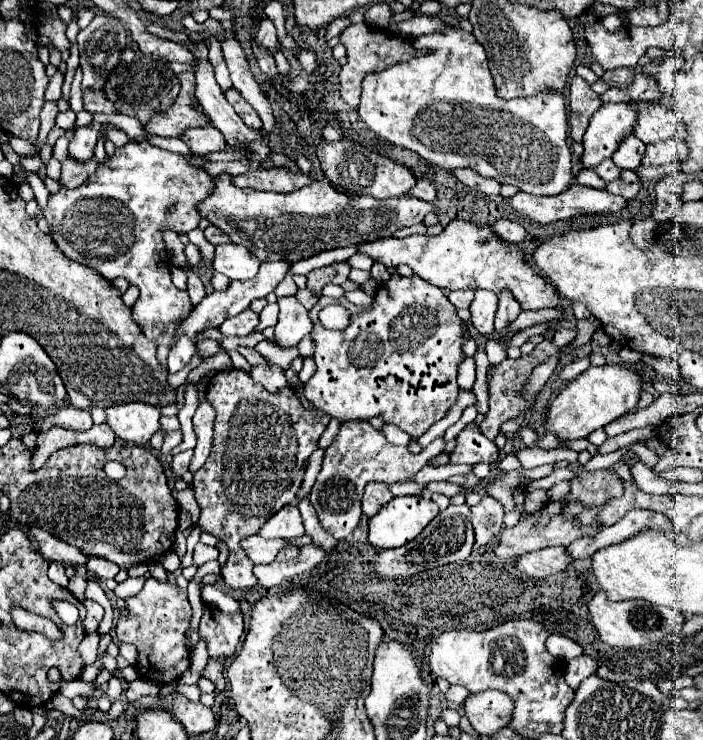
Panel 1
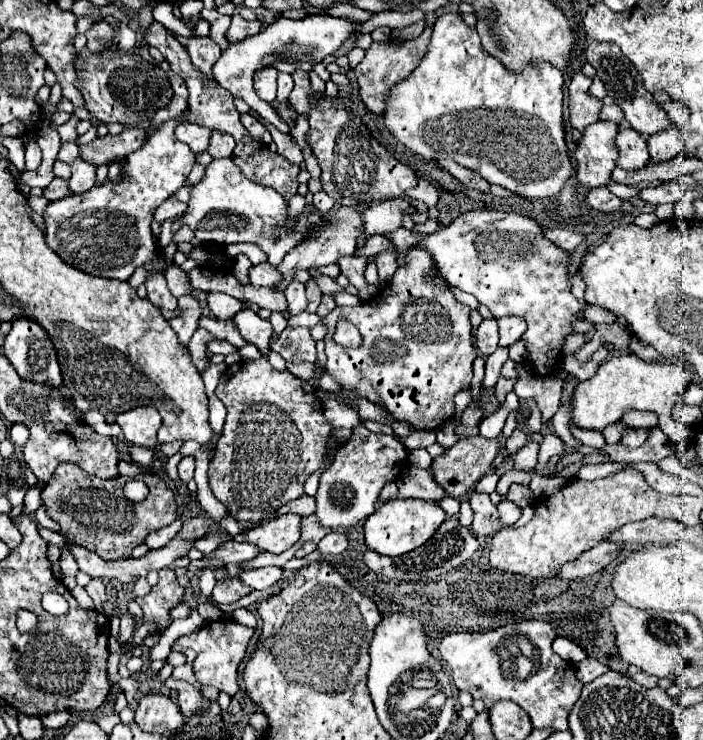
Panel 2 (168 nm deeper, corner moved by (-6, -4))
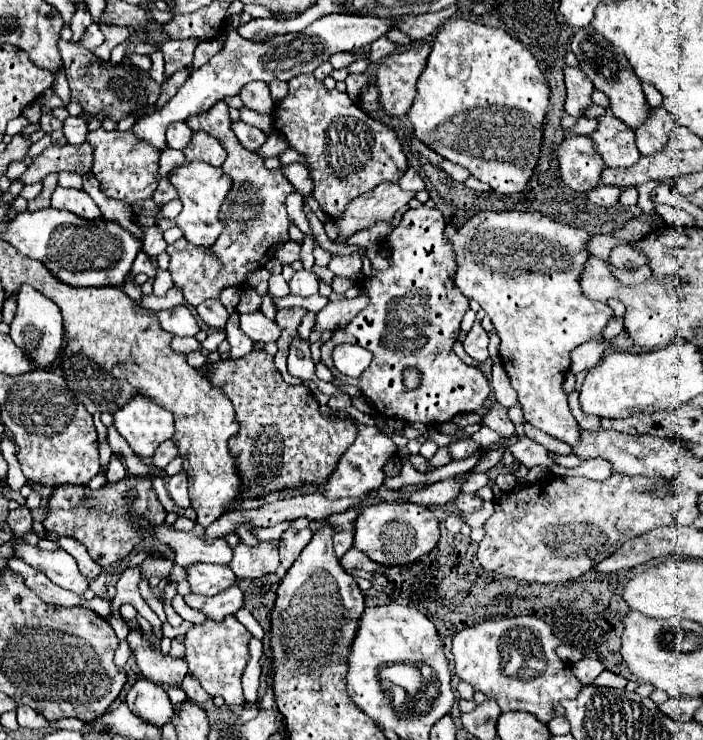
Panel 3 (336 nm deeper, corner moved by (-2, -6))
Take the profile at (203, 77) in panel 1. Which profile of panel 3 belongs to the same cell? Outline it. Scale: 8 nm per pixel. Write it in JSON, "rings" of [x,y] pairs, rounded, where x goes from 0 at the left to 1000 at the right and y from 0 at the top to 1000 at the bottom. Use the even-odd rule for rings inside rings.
{"rings":[[[296,54],[296,57],[287,57],[279,62],[279,70],[276,70],[276,92],[284,92],[290,89],[302,76],[307,76],[313,68],[319,65],[319,57],[313,54]]]}

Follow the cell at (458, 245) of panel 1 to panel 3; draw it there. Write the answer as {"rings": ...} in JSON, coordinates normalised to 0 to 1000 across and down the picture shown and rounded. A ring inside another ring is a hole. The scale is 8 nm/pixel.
{"rings":[[[683,286],[677,289],[674,295],[669,295],[651,314],[646,322],[640,322],[640,330],[643,335],[649,338],[649,354],[651,354],[651,368],[649,368],[649,384],[651,389],[657,392],[657,397],[669,405],[677,405],[686,419],[694,424],[694,430],[700,432],[708,454],[711,454],[711,486],[714,486],[714,495],[725,511],[725,519],[728,524],[737,530],[737,541],[740,541],[740,549],[743,549],[743,557],[745,557],[745,565],[768,578],[771,584],[794,592],[794,595],[802,595],[802,597],[822,597],[822,570],[817,568],[811,551],[808,551],[808,532],[799,527],[799,516],[805,511],[805,503],[811,497],[811,476],[831,465],[831,462],[839,462],[845,457],[853,457],[856,454],[856,446],[862,443],[865,432],[871,430],[871,416],[859,408],[851,408],[851,405],[839,405],[828,397],[828,389],[825,389],[825,376],[828,376],[828,368],[831,368],[831,359],[834,359],[834,351],[842,346],[836,341],[836,327],[839,327],[839,316],[834,311],[822,311],[822,308],[814,308],[814,305],[802,305],[802,303],[794,303],[765,286]]]}

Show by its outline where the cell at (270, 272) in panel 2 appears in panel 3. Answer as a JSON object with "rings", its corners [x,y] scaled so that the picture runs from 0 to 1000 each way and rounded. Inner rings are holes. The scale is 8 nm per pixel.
{"rings":[[[387,370],[384,373],[384,400],[390,403],[404,403],[410,400],[413,392],[410,392],[410,381],[401,376],[401,370]]]}

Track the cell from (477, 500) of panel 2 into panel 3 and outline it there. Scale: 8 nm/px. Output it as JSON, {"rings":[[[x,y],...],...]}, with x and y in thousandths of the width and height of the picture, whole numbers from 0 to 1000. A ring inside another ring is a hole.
{"rings":[[[651,668],[651,670],[646,673],[646,681],[649,681],[649,686],[657,689],[657,692],[671,692],[671,689],[677,689],[677,686],[683,684],[683,678],[680,678],[671,668]]]}

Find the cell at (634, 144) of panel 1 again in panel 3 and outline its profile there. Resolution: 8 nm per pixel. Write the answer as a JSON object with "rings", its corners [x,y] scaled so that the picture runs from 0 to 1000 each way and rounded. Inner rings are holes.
{"rings":[[[862,151],[851,159],[851,170],[839,186],[845,189],[848,205],[868,227],[890,227],[910,214],[910,205],[902,195],[902,178],[871,157],[871,151]]]}

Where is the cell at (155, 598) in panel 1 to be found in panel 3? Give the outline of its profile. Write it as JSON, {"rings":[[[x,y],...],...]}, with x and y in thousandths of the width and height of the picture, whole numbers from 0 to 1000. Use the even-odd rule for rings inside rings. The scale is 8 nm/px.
{"rings":[[[211,751],[211,754],[202,759],[202,765],[199,765],[201,780],[209,784],[215,780],[239,784],[239,776],[242,776],[245,762],[248,762],[248,759],[245,759],[242,754],[222,754],[222,751]]]}

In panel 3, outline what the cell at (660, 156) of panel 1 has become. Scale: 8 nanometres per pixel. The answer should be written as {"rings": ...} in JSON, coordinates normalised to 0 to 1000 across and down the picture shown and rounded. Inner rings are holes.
{"rings":[[[945,143],[922,146],[919,165],[902,176],[905,197],[910,208],[927,208],[927,205],[942,203],[942,197],[947,195],[947,186],[953,184],[953,176],[959,173],[962,173],[962,165],[959,159],[953,159]]]}

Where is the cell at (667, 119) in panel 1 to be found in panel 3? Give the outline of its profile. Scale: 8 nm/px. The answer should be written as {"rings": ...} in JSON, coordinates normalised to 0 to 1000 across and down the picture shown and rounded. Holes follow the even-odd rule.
{"rings":[[[839,35],[817,43],[817,49],[811,51],[811,65],[819,73],[819,81],[822,81],[825,92],[831,95],[831,100],[836,100],[839,108],[845,111],[848,122],[859,124],[868,132],[873,157],[882,159],[896,173],[908,170],[908,165],[913,165],[913,159],[919,159],[922,141],[919,141],[908,103],[902,100],[902,95],[896,95],[896,86],[890,84],[890,73],[885,73],[885,68],[879,68],[879,62],[871,62],[856,46],[851,46]]]}

